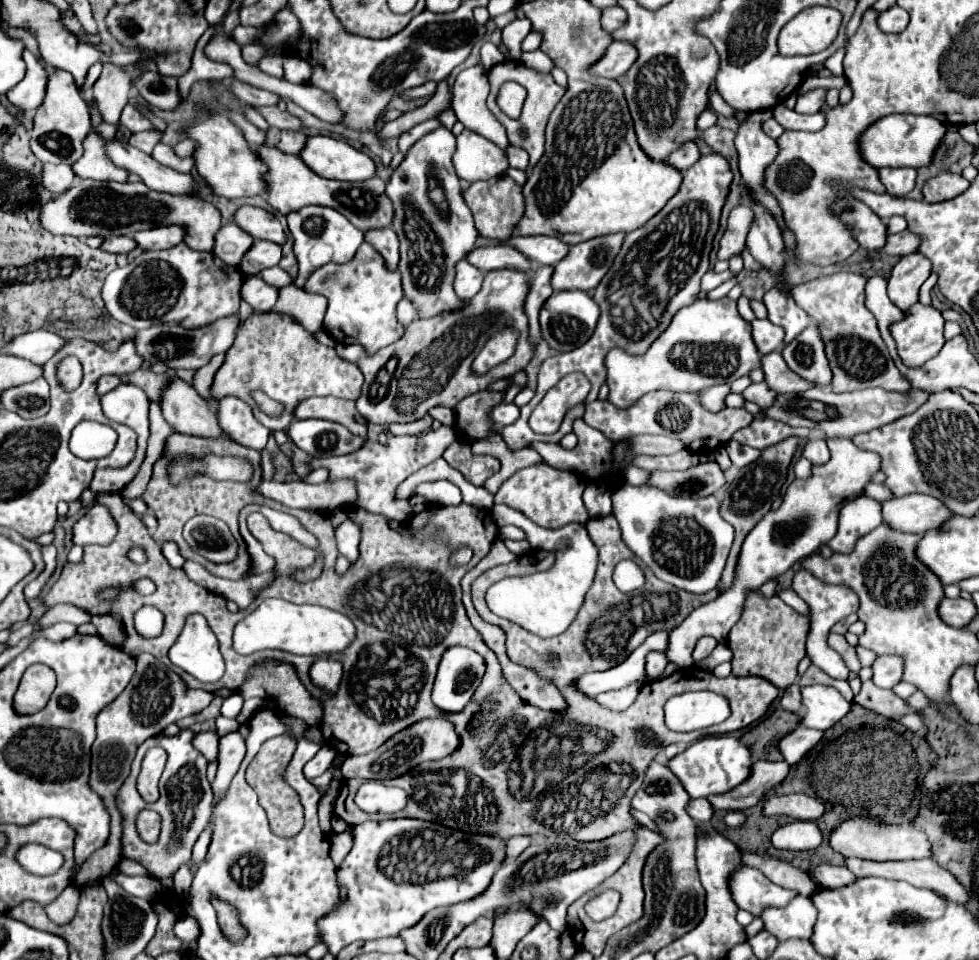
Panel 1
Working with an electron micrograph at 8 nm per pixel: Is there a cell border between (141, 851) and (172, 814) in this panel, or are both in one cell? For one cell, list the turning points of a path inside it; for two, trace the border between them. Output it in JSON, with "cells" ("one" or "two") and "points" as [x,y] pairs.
{"cells":"one","points":[[158,848]]}

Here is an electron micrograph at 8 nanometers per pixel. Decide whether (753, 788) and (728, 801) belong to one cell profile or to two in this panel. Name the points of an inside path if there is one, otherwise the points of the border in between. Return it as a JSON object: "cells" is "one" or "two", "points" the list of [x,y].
{"cells":"one","points":[[738,794]]}

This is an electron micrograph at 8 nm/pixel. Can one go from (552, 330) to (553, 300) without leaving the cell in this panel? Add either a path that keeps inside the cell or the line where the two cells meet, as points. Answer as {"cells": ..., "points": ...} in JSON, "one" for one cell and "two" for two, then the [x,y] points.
{"cells":"one","points":[[555,315]]}

